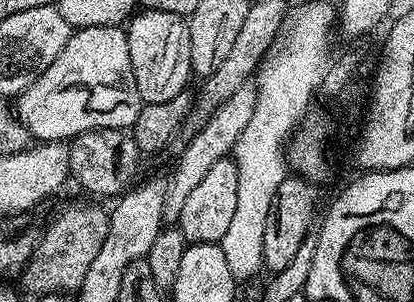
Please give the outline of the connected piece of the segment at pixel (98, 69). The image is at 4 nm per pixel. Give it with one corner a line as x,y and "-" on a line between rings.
97,26
96,28
75,29
68,44
48,64
48,68
31,86
16,98
16,113
26,126
31,139
39,143
72,140
85,130
124,130
133,127
140,109
136,88
136,76
132,76
132,64
128,56
128,40
122,26

